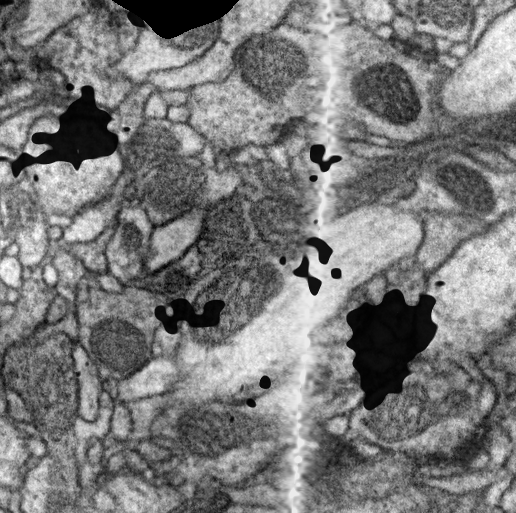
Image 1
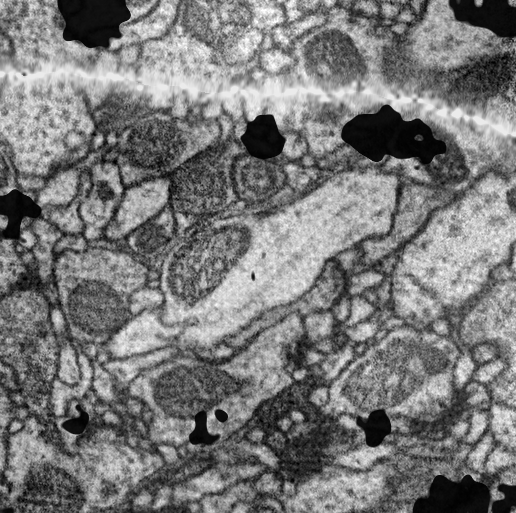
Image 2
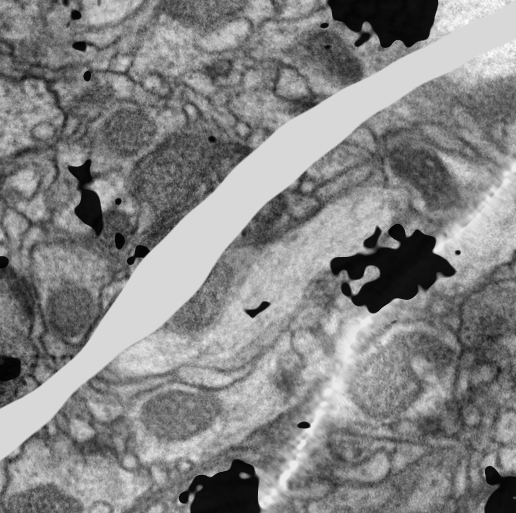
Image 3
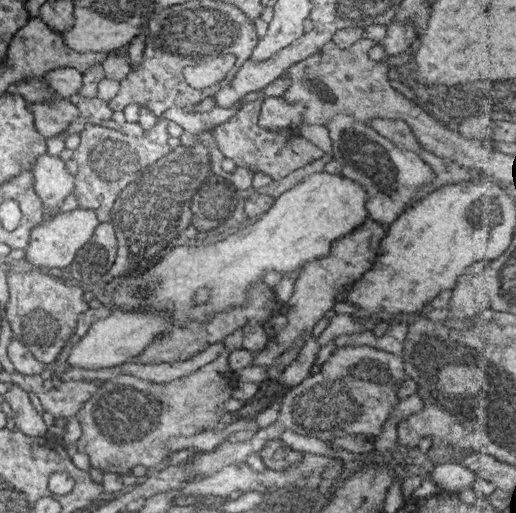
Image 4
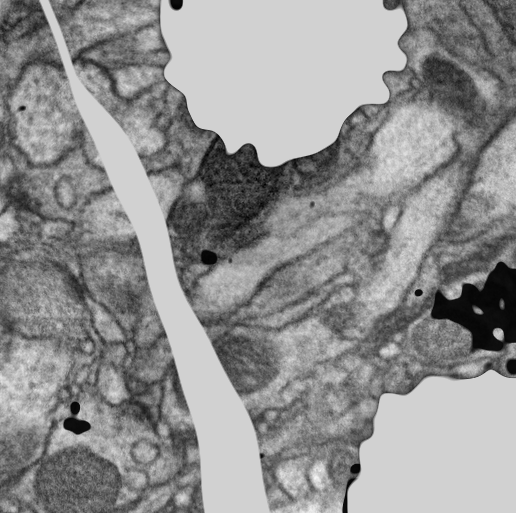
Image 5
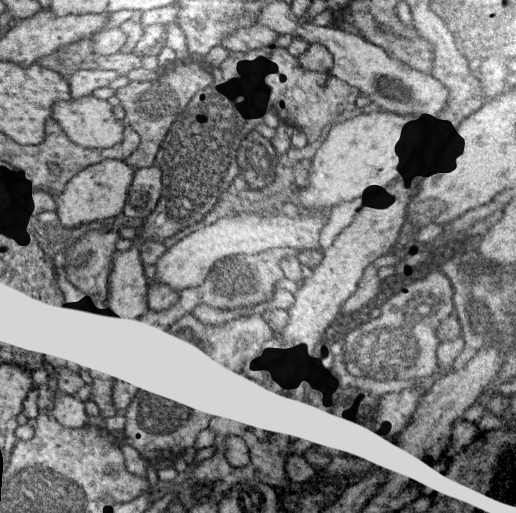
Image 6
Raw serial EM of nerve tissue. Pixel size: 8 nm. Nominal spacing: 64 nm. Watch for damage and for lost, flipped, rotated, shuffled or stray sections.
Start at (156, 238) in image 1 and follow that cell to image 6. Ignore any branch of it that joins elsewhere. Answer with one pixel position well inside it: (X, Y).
(97, 193)

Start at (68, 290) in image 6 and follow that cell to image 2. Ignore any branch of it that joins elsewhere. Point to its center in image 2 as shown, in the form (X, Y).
(61, 394)

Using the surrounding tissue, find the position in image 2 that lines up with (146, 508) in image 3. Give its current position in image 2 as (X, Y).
(155, 490)

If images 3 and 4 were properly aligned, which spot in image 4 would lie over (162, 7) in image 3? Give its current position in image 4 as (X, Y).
(149, 41)

